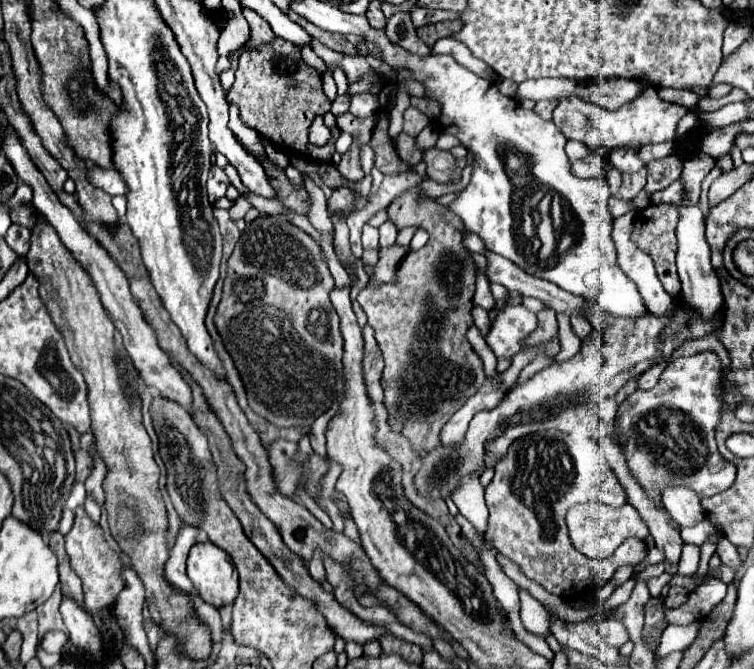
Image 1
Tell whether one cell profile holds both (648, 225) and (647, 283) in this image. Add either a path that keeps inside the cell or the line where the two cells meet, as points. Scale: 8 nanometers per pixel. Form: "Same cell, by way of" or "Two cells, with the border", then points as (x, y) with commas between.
Two cells, with the border (635, 212), (633, 231), (631, 232), (632, 241), (654, 260), (658, 277), (664, 289), (673, 298)

